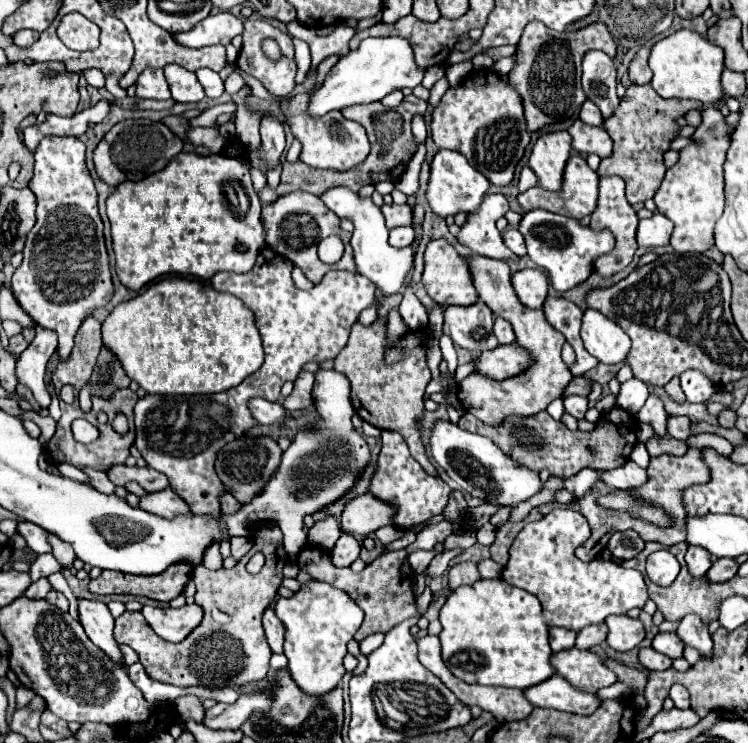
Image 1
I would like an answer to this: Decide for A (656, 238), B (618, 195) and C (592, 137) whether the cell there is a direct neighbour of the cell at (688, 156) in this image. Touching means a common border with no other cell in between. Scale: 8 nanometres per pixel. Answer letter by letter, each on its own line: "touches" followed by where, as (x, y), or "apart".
A: touches (670, 220)
B: apart
C: apart

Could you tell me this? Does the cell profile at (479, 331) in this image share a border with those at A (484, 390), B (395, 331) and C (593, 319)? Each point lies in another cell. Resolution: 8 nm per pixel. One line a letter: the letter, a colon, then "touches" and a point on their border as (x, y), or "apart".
A: touches (487, 306)
B: apart
C: apart

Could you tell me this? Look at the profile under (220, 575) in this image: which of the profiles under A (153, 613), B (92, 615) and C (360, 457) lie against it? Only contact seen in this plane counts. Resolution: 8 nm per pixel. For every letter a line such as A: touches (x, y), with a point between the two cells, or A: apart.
A: touches (163, 637)
B: touches (113, 634)
C: touches (281, 533)

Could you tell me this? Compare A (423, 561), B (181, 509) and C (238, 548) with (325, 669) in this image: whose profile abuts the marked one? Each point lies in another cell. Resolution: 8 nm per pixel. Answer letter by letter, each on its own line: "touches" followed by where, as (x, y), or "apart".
A: apart
B: apart
C: apart

